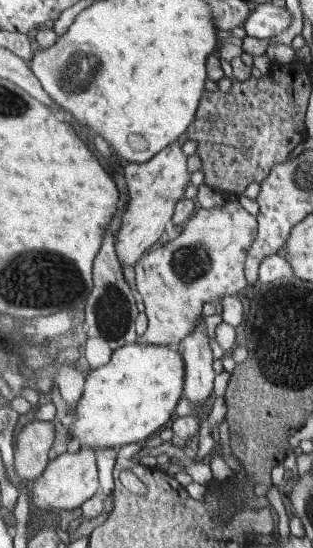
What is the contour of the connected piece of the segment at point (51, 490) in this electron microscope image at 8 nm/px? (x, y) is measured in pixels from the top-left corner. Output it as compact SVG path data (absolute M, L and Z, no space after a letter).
M85 449L79 452L64 452L51 460L41 475L36 477L35 485L31 487L30 503L35 511L45 514L60 514L62 511L72 511L81 508L85 501L96 496L101 490L98 477L96 452L105 449Z

